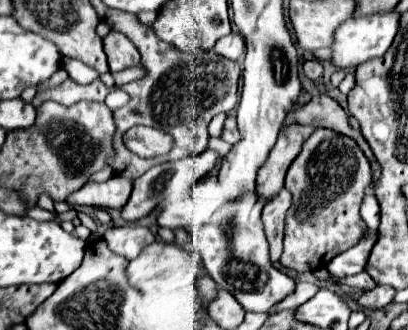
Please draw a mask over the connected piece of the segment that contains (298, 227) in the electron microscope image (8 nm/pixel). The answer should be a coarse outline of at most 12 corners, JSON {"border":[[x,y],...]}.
{"border":[[317,128],[285,178],[279,262],[325,268],[367,228],[369,160]]}

